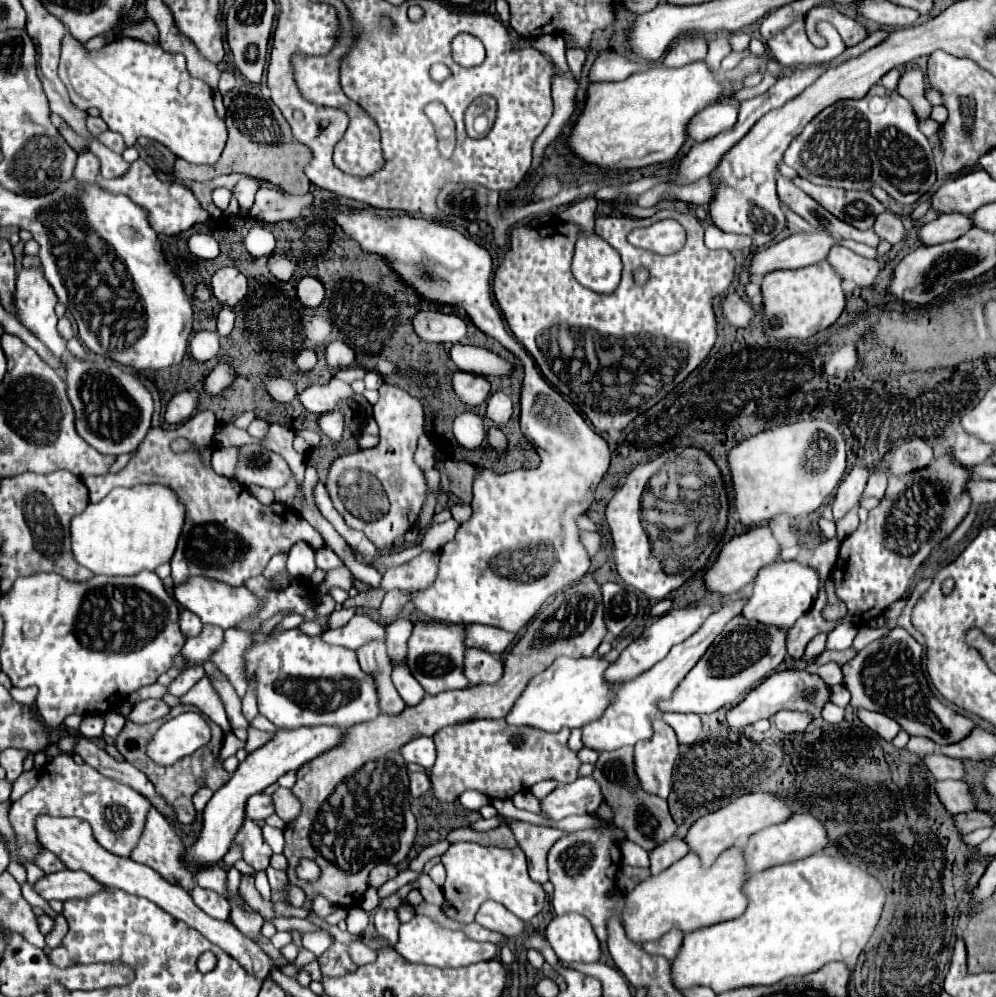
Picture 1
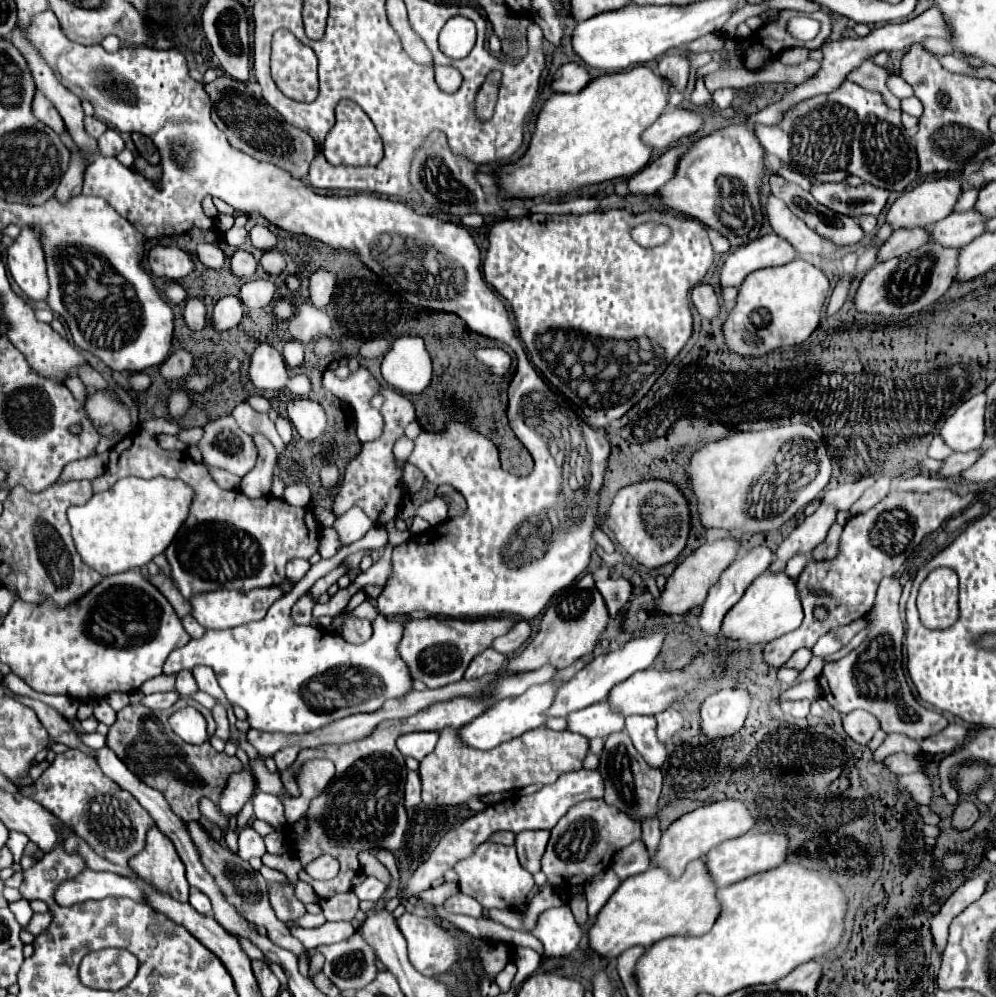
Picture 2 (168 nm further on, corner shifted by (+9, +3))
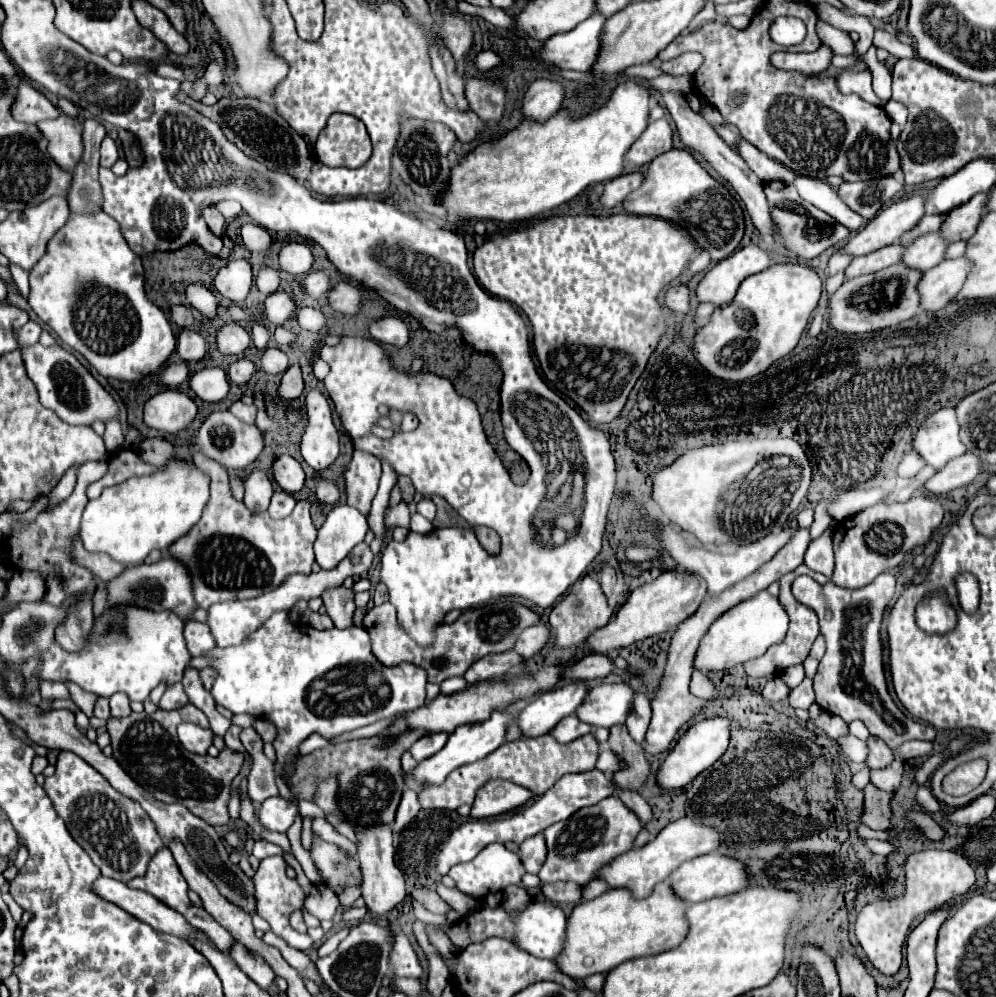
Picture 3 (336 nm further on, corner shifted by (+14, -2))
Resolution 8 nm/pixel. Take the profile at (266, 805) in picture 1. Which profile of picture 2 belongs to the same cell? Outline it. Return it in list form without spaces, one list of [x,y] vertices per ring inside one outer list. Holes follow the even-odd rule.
[[[255,793],[253,797],[253,813],[257,819],[263,819],[271,823],[277,831],[285,827],[285,817],[283,817],[283,803],[277,795],[269,793]]]

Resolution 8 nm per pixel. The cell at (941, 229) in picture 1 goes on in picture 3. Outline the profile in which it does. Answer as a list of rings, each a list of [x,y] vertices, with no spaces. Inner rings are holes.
[[[890,244],[886,248],[880,248],[878,252],[866,254],[866,256],[858,256],[850,262],[850,266],[844,270],[844,278],[856,278],[856,276],[864,276],[864,274],[872,274],[878,270],[884,270],[892,264],[898,264],[902,256],[902,246],[900,244]]]

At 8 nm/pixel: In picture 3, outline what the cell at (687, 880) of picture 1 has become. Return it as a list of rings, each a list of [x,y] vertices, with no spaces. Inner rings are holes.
[[[668,882],[656,884],[652,894],[642,900],[634,900],[628,890],[608,890],[596,900],[582,900],[566,920],[564,952],[556,956],[556,964],[566,976],[582,980],[596,972],[606,974],[626,960],[672,950],[688,934],[684,910],[686,904],[674,896]]]

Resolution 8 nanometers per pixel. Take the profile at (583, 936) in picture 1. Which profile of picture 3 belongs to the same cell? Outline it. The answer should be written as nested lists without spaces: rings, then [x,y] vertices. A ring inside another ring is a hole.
[[[530,900],[526,904],[524,910],[520,912],[506,912],[504,906],[480,906],[474,912],[470,912],[468,916],[460,918],[456,924],[448,926],[446,934],[452,940],[452,944],[462,950],[472,942],[482,942],[486,938],[492,936],[500,936],[506,938],[510,942],[514,942],[518,948],[538,956],[538,958],[556,958],[562,950],[562,942],[564,942],[564,930],[566,930],[566,916],[560,910],[558,904],[554,902],[538,902],[538,900]]]

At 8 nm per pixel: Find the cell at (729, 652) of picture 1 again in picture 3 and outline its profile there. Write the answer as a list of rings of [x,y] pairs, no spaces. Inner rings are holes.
[[[600,684],[588,692],[584,704],[580,704],[574,714],[580,716],[580,720],[584,720],[586,724],[592,724],[592,728],[610,728],[626,720],[632,708],[632,700],[634,688],[630,684]]]

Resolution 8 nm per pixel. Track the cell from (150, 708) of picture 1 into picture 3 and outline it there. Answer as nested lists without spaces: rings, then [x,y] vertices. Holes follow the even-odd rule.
[[[172,684],[172,686],[164,692],[164,696],[162,696],[162,700],[160,700],[158,706],[160,706],[162,710],[176,710],[176,708],[182,708],[182,706],[186,706],[186,704],[188,704],[188,696],[186,696],[182,684]]]

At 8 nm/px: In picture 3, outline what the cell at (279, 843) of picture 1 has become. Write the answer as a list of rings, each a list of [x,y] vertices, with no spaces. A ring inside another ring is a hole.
[[[270,856],[270,858],[264,858],[256,870],[256,874],[252,876],[254,880],[254,892],[256,892],[256,912],[272,926],[272,932],[276,936],[282,936],[292,948],[298,948],[298,950],[308,950],[312,948],[312,938],[308,934],[300,934],[296,932],[292,926],[290,926],[290,914],[294,910],[300,910],[302,908],[302,902],[306,898],[306,892],[300,888],[300,884],[296,880],[290,880],[286,876],[286,862],[282,856]]]

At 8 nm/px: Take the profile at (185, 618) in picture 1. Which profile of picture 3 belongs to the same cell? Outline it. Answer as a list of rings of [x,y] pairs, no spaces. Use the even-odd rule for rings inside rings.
[[[196,620],[186,622],[184,638],[192,656],[204,656],[204,652],[212,652],[212,648],[216,648],[216,640],[212,638],[208,624]]]

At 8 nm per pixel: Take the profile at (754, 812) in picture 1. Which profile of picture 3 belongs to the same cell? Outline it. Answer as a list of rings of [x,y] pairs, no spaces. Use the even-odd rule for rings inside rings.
[[[680,818],[672,824],[668,824],[652,842],[644,844],[642,848],[634,848],[628,850],[620,856],[616,856],[618,860],[610,860],[608,866],[600,872],[596,872],[594,878],[604,880],[608,884],[608,888],[626,888],[632,892],[634,898],[644,898],[650,896],[654,884],[666,880],[682,862],[692,860],[696,856],[714,852],[720,846],[720,834],[714,828],[708,828],[704,824],[696,824],[690,818]]]

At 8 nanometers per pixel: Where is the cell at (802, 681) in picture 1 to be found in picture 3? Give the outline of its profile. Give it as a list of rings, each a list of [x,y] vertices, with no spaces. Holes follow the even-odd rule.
[[[714,716],[714,718],[706,718],[704,722],[698,722],[698,724],[690,726],[690,730],[684,732],[678,738],[676,746],[672,748],[672,752],[666,756],[666,760],[662,762],[662,766],[656,770],[656,784],[660,788],[664,788],[664,790],[684,788],[700,772],[704,772],[706,768],[710,768],[726,752],[728,740],[730,740],[730,722],[726,718]]]

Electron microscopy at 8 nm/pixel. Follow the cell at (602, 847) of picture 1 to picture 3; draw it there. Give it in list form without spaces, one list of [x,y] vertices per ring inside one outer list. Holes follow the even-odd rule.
[[[616,794],[608,796],[608,800],[602,800],[592,808],[582,808],[580,812],[576,812],[576,816],[564,820],[564,824],[552,824],[552,828],[544,830],[548,860],[544,862],[538,876],[542,882],[570,880],[576,884],[586,884],[594,878],[594,872],[598,868],[608,864],[608,860],[620,856],[622,852],[628,852],[640,830],[642,824],[638,816],[628,810]]]

